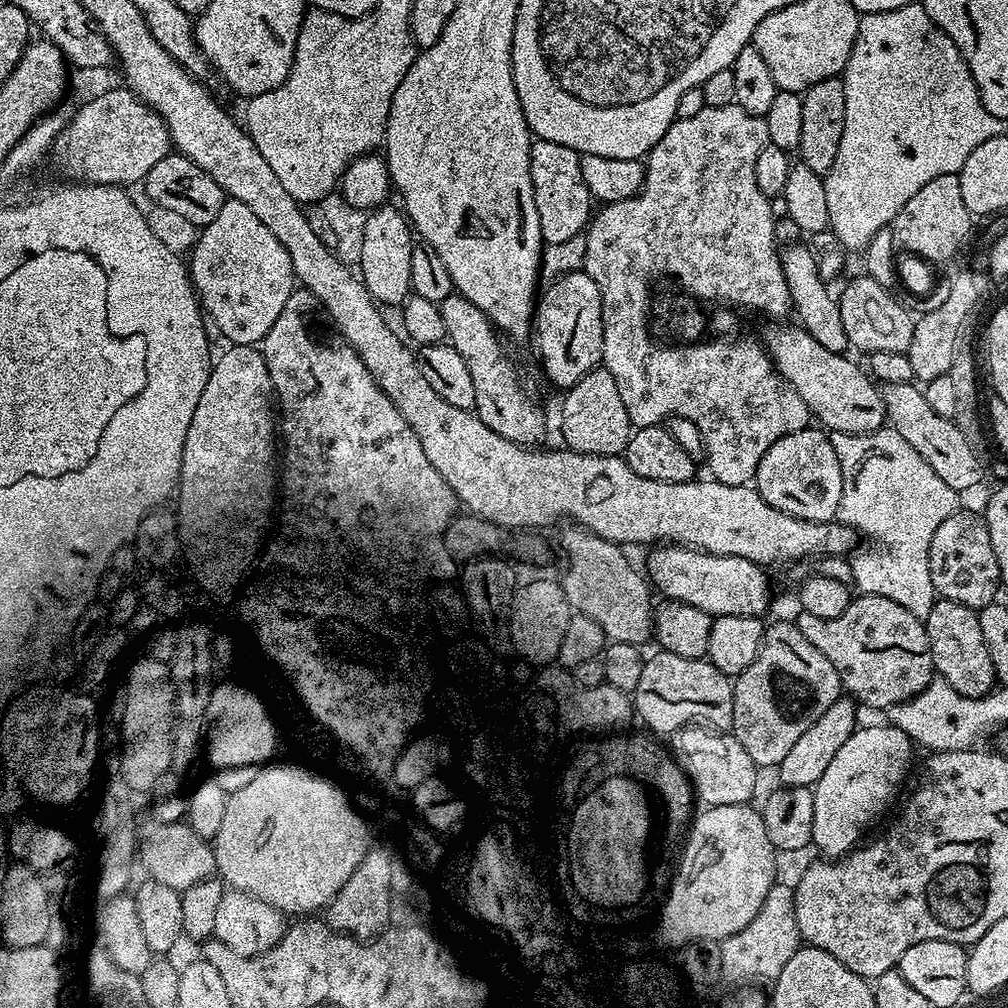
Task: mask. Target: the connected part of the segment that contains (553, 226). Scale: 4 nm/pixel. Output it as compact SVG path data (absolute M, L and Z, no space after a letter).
M533 139L530 150L530 178L534 186L534 202L538 206L538 226L545 245L568 242L587 229L594 215L594 201L582 179L581 153L570 146Z

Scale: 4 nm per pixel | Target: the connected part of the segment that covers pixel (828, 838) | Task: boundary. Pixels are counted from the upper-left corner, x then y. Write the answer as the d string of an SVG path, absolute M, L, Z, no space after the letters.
M883 723L872 724L869 728L857 727L842 746L842 750L838 750L830 766L826 766L826 774L822 774L820 781L814 785L812 844L820 847L825 857L847 856L865 839L864 831L887 810L888 803L895 798L896 791L903 786L904 779L912 768L912 751L914 751L912 739L895 724Z

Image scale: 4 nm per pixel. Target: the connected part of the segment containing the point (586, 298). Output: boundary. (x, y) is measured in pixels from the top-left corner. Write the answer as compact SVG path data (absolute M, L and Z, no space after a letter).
M586 271L565 272L553 279L548 289L541 291L534 313L534 337L544 358L544 368L550 379L567 390L604 359L604 323L600 287Z

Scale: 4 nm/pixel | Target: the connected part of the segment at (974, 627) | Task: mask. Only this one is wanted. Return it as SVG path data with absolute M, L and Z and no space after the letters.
M943 598L937 599L924 620L924 629L930 642L932 666L939 679L954 686L958 694L966 694L970 698L986 696L997 687L994 662L990 658L986 638L982 638L982 622L977 609Z

